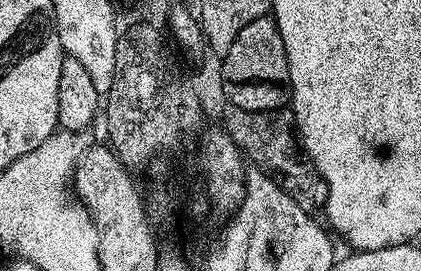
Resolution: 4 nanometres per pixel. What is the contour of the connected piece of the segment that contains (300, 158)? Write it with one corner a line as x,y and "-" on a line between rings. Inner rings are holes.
231,106
228,111
225,130
243,158
254,169
268,174
286,194
293,196
293,200
301,204
303,210
322,211
327,204
327,182
315,171
315,165
310,160
305,160
295,129
295,115
290,109
269,110
265,114
258,114

